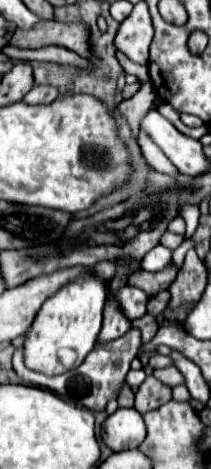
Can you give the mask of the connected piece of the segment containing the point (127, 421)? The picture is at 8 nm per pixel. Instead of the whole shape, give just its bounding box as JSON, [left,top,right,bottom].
[103,409,145,451]

